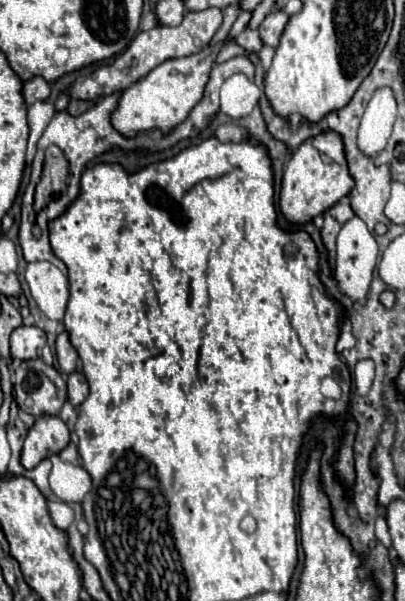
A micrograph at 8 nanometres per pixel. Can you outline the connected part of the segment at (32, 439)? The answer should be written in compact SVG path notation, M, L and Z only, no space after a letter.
M48 414L40 416L32 424L24 440L22 466L34 468L40 460L48 458L50 454L58 454L62 448L66 448L68 442L70 442L70 430L60 416L48 416Z

